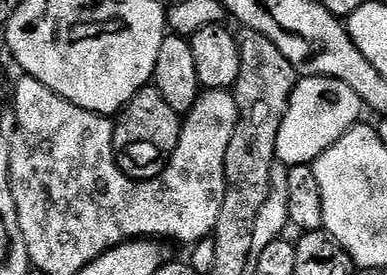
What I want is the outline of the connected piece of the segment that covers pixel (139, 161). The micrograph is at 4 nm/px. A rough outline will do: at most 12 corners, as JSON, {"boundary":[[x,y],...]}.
{"boundary":[[154,84],[119,111],[115,163],[136,180],[170,164],[183,131]]}

